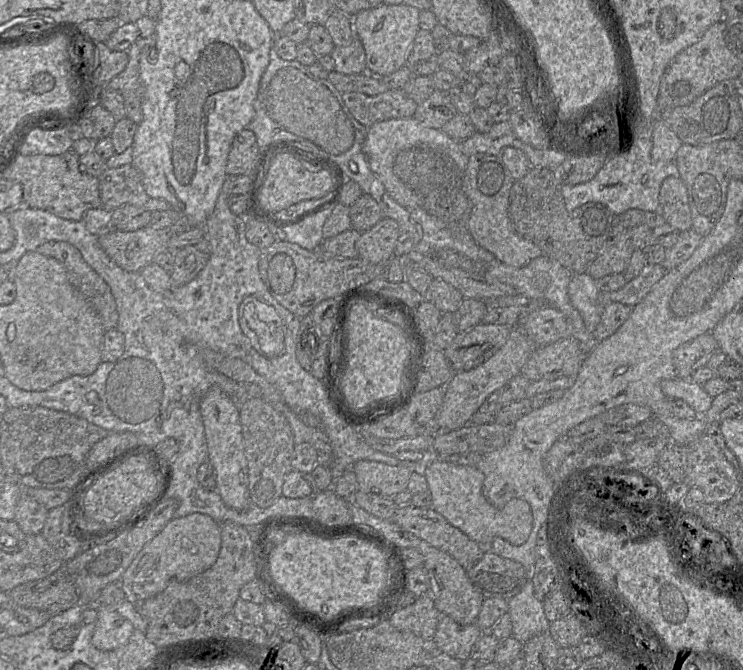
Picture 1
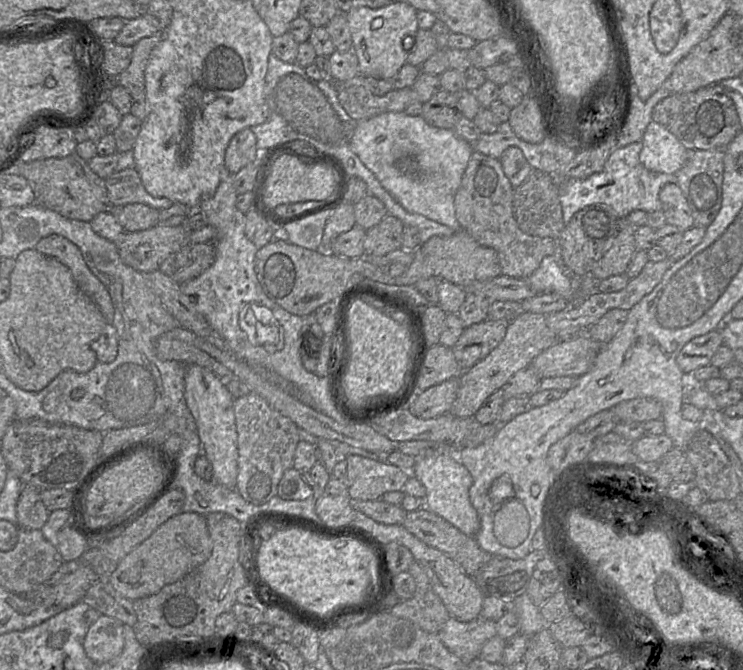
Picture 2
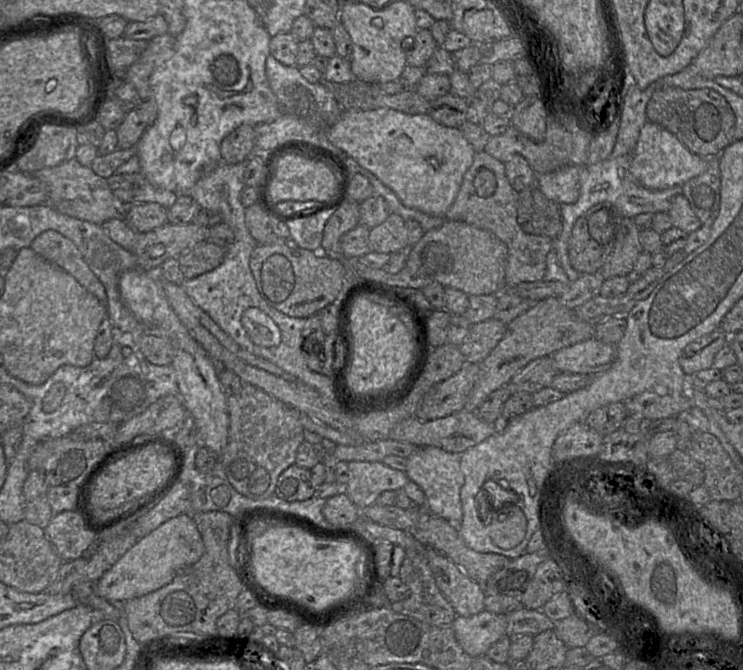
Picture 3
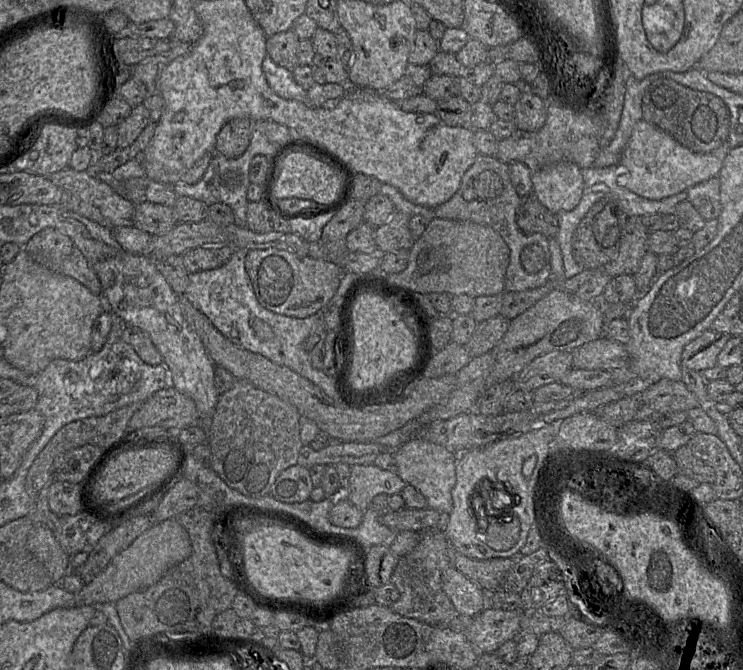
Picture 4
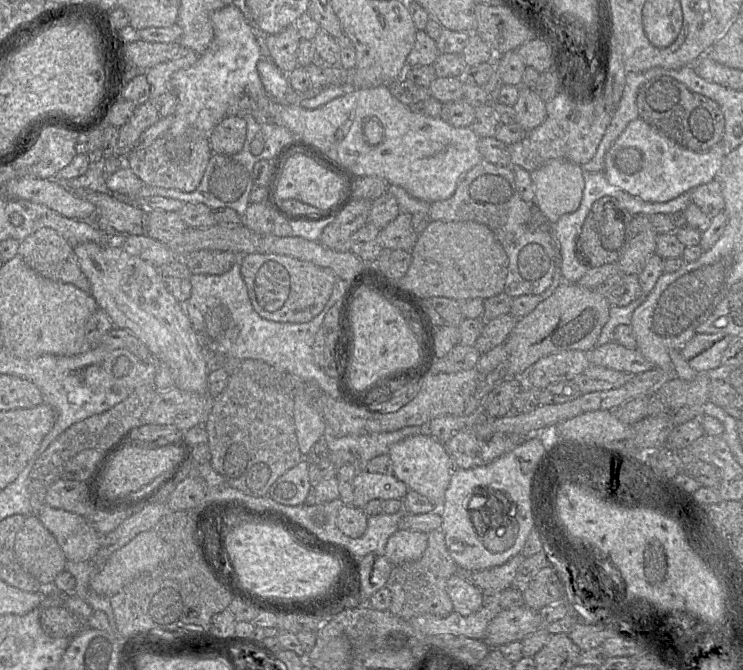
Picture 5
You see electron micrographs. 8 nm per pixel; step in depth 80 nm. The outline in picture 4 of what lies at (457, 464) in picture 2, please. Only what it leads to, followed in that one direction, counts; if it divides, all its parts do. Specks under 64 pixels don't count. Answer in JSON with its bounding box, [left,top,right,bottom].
[394,437,458,517]

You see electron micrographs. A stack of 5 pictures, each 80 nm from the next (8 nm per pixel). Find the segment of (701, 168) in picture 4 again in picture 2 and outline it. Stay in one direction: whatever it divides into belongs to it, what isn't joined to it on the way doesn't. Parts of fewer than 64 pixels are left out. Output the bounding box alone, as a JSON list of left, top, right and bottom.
[639,121,688,174]

